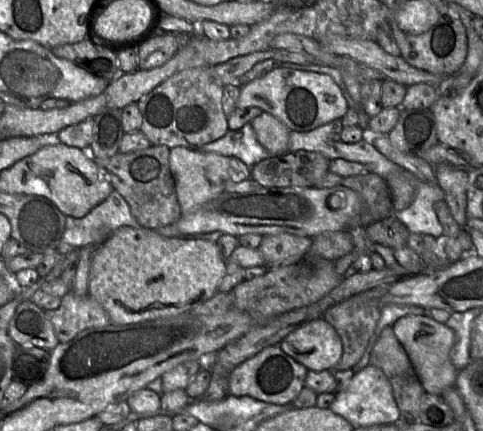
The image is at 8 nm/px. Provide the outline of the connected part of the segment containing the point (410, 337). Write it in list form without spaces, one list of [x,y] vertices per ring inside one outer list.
[[[413,314],[399,318],[392,327],[427,393],[441,396],[444,389],[454,387],[459,370],[450,358],[450,351],[455,343],[455,333],[451,328],[430,316]]]

